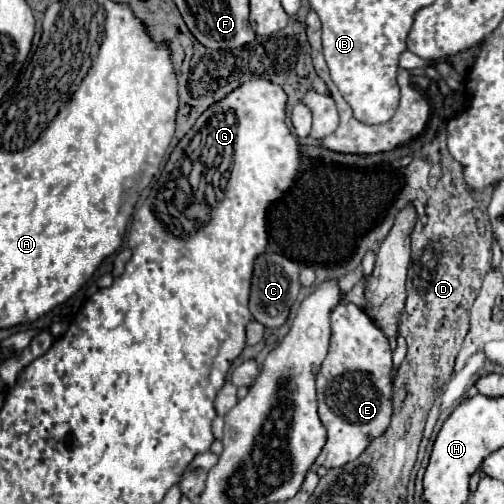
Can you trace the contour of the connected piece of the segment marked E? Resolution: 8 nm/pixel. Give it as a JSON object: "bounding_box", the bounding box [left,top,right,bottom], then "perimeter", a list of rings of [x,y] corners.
{"bounding_box":[316,304,392,468],"perimeter":[[[336,304],[330,312],[330,350],[316,378],[318,414],[328,430],[328,440],[316,458],[318,466],[338,468],[356,460],[368,442],[380,436],[392,414],[390,406],[390,366],[392,350],[380,328],[354,304]]]}

